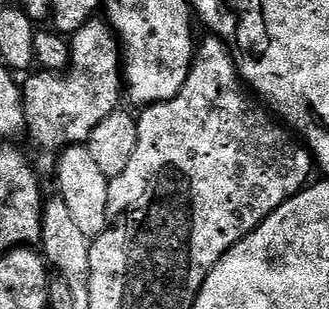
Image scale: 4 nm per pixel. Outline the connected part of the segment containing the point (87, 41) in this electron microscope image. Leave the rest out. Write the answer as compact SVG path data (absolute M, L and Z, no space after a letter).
M102 17L92 18L78 32L70 35L69 41L71 43L69 67L71 78L63 78L67 76L59 72L38 72L39 74L32 73L30 75L32 78L27 83L24 81L21 86L25 120L27 121L26 137L31 137L43 150L59 152L68 146L86 143L93 128L97 128L97 124L101 124L101 120L105 120L105 116L120 109L119 97L124 97L125 94L125 66L121 43L115 31Z

